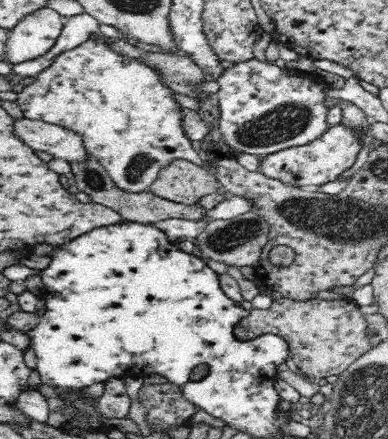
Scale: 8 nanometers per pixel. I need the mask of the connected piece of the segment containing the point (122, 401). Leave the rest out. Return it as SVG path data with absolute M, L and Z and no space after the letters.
M110 377L104 383L104 393L96 399L96 409L105 417L125 418L130 407L123 379Z

